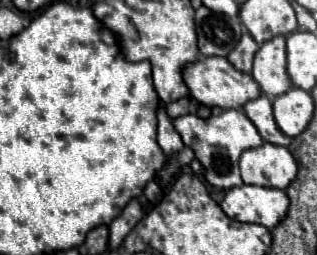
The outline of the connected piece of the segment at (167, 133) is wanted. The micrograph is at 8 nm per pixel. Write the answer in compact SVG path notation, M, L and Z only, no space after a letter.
M165 108L157 110L157 118L159 118L159 130L157 130L157 134L159 134L159 146L163 148L163 152L167 156L173 156L181 148L185 148L185 144L183 144L181 136L175 132L175 128L171 124L171 118L165 114Z

